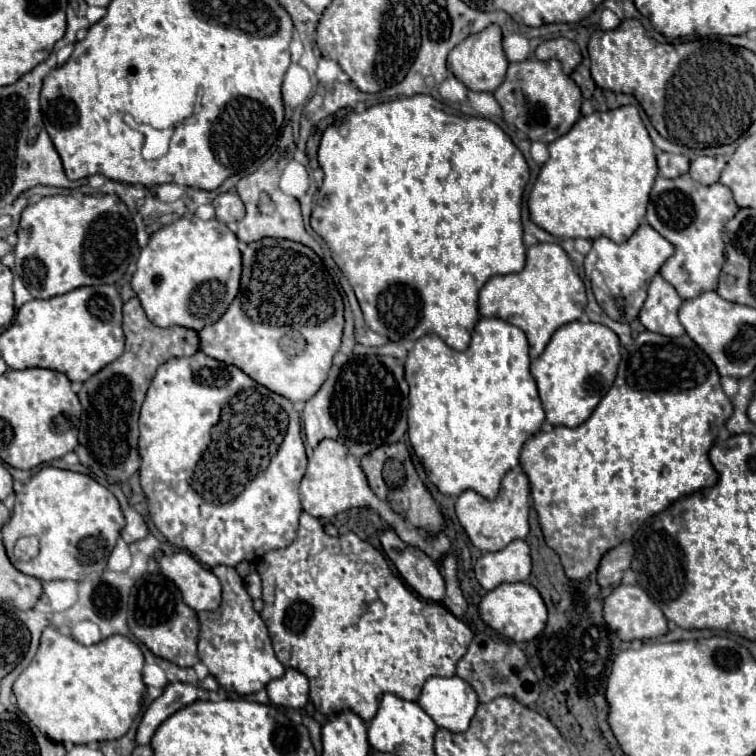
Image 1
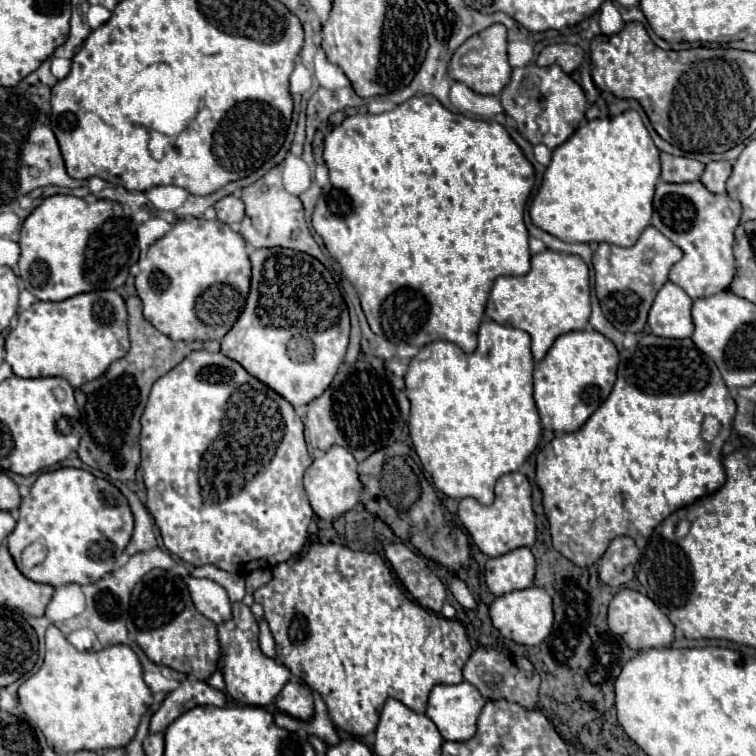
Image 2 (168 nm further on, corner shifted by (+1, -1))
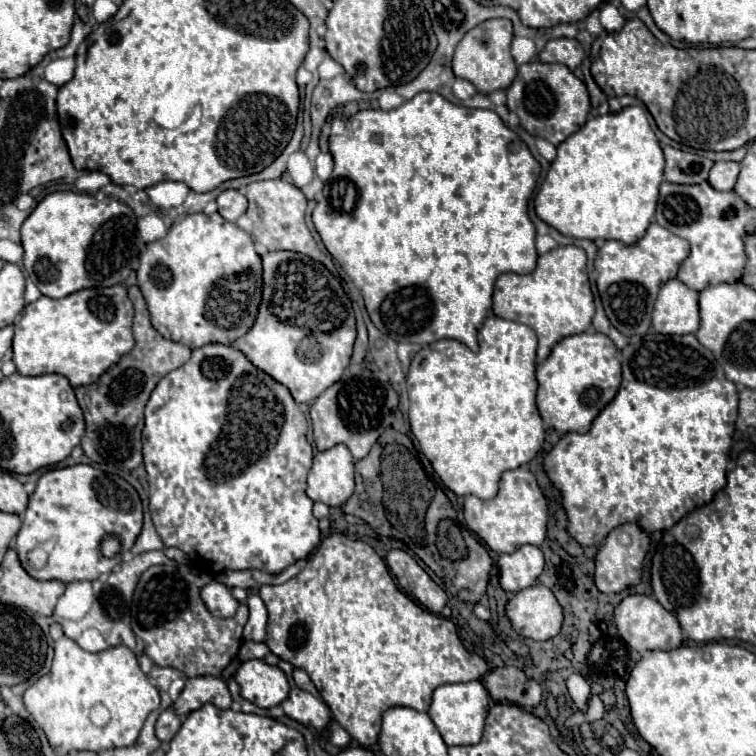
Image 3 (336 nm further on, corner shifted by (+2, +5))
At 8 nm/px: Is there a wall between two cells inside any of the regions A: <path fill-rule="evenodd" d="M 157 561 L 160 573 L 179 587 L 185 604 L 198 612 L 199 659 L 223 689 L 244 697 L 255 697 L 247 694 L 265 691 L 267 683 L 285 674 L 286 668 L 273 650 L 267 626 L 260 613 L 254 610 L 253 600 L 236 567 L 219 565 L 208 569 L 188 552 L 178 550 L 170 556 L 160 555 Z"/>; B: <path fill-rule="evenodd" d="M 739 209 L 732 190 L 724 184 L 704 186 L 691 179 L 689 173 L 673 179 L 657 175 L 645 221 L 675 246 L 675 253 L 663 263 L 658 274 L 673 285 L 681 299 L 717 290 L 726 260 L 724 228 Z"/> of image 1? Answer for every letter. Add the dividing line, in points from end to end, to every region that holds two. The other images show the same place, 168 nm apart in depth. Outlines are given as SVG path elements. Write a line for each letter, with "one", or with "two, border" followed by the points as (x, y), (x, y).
A: two, border (212, 569), (212, 573), (221, 586), (220, 603), (213, 610), (203, 610), (198, 613)
B: one

